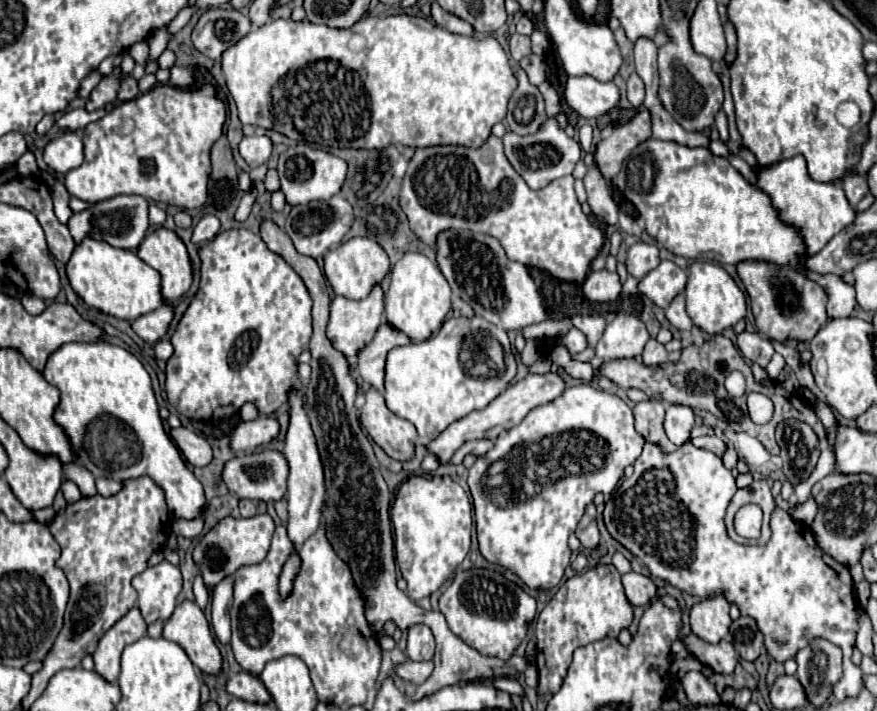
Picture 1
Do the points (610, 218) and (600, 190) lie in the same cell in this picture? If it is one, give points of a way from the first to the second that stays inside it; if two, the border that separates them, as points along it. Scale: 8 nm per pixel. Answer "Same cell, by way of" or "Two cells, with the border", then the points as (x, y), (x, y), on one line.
Same cell, by way of (606, 204)

